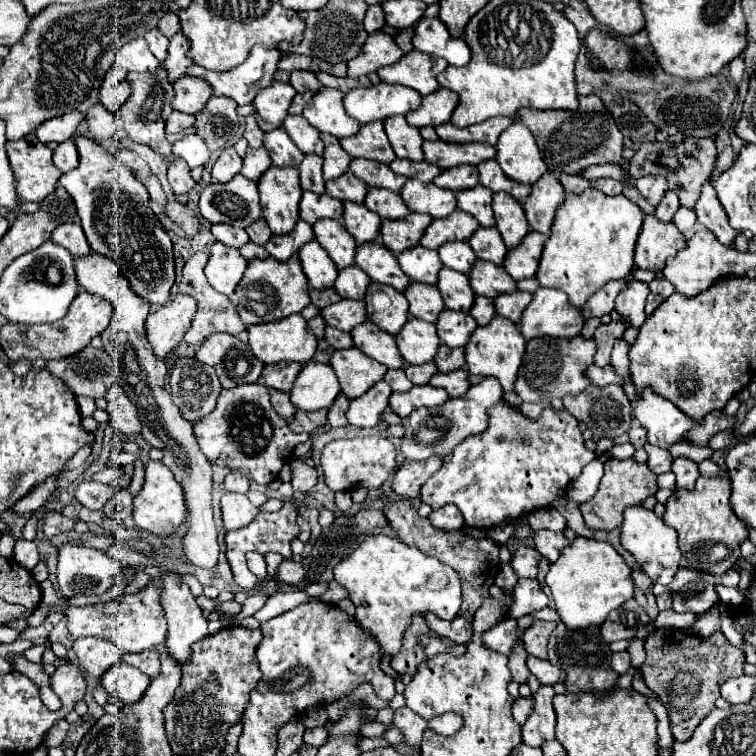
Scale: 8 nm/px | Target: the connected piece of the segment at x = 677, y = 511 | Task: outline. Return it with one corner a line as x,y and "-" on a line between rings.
700,476
692,490
676,488
666,502
664,524
678,532
678,546
690,568
714,576
730,570
740,558
740,544
748,538
744,522
732,514
730,508
730,478
728,476

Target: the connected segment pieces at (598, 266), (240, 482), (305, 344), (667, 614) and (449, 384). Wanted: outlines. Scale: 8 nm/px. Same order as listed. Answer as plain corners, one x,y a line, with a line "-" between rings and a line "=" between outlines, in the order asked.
598,188
584,190
582,194
566,194
556,210
536,278
542,286
564,290
572,306
584,306
608,280
620,280
632,272
634,246
642,222
644,212
624,194
606,196
=
228,472
228,476
224,478
224,488
228,492
242,492
242,494
246,494
248,488
250,488
250,482
240,472
=
300,314
280,322
248,326
250,348
262,364
276,362
308,362
312,360
318,340
=
660,610
654,620
656,628
688,628
696,620
696,614
678,614
674,610
=
452,370
452,372
438,372
432,380
430,380
432,386
438,386
438,388
444,388
450,398
460,398
468,392
470,388
470,382
468,382
468,372
466,370

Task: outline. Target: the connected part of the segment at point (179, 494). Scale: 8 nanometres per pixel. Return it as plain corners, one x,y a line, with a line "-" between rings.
148,462
146,464
144,488
140,490
138,496
134,496
134,522
142,530
146,530
146,532
150,532
150,534
164,540
184,520
186,520
186,504
184,504
182,486
176,482
176,478
174,478
174,474
170,472
168,466
164,466
162,462

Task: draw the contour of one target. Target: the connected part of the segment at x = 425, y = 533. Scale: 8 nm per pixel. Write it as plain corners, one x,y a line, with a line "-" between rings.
400,498
398,502
390,504
386,510
384,510
388,522
394,526
398,538
408,544
408,546
416,546
420,552
428,554
428,556
434,556
438,558
442,564
448,564
452,566
458,574
460,574
460,580
462,580
462,608
458,612
458,616
452,620
452,622
444,622
440,618
436,618
434,614
426,614
426,622
428,626
444,636
444,638
450,638
452,642
456,644
466,644
468,638
472,636
470,632
470,622
472,622
472,614
476,612
476,608
490,596
488,594
488,588
494,584
494,576
498,574
498,544
494,540
488,540
488,538
482,538
482,540
476,540
476,538
468,538
460,532
448,532
448,530
438,530
430,524
428,518
422,518
418,514
418,510
410,504
410,500
406,498

